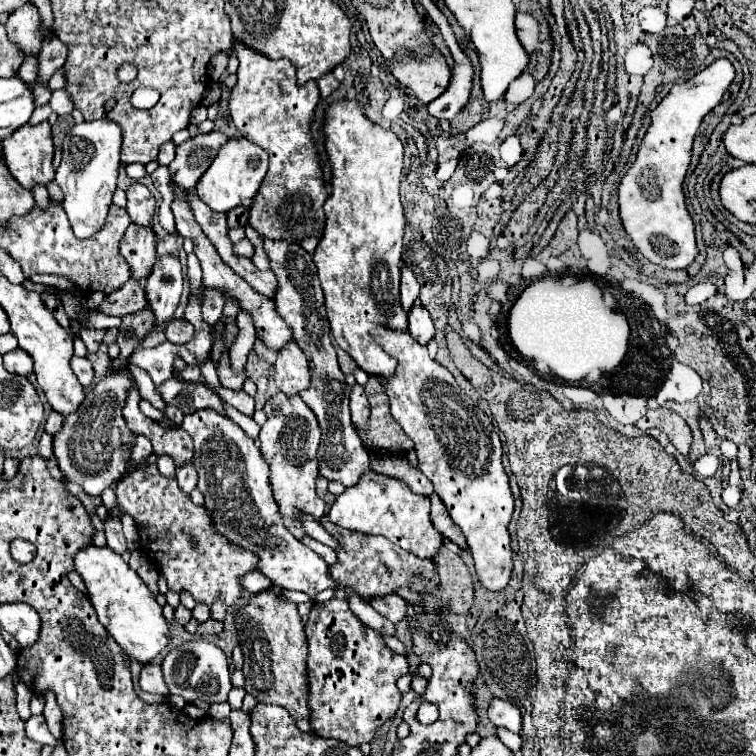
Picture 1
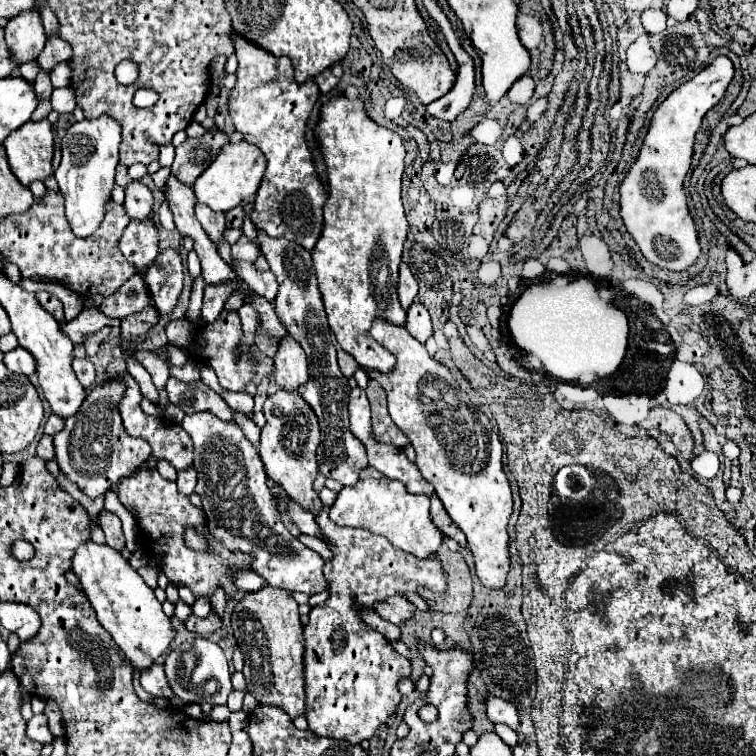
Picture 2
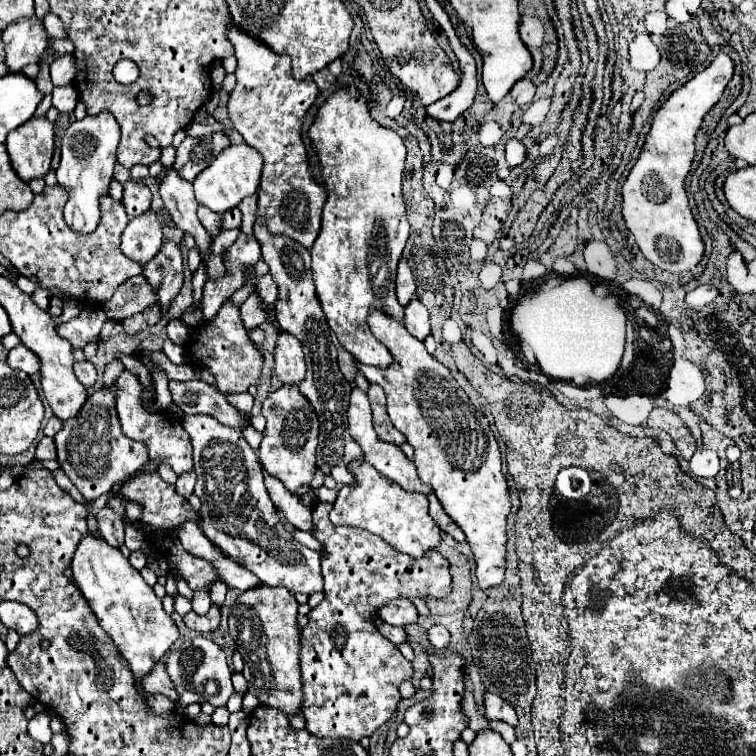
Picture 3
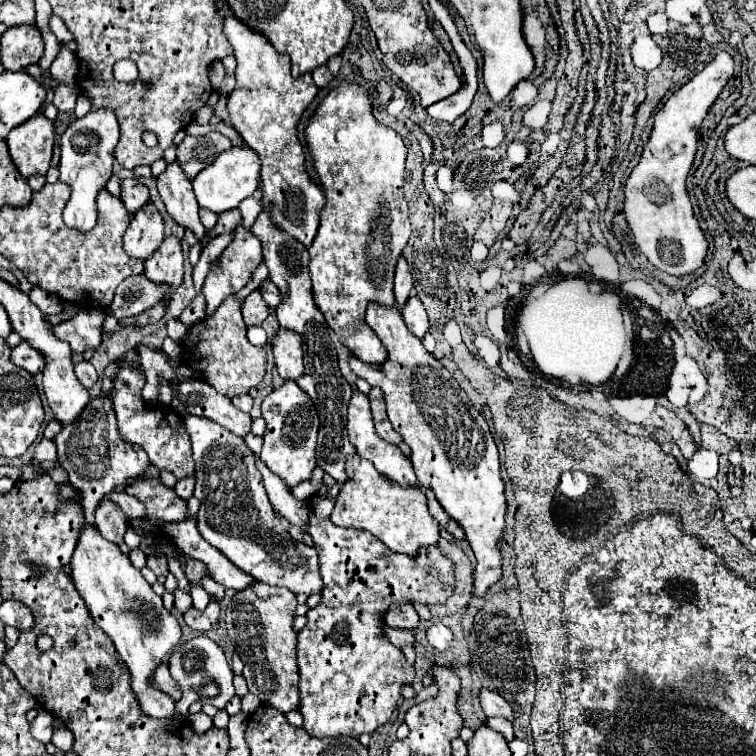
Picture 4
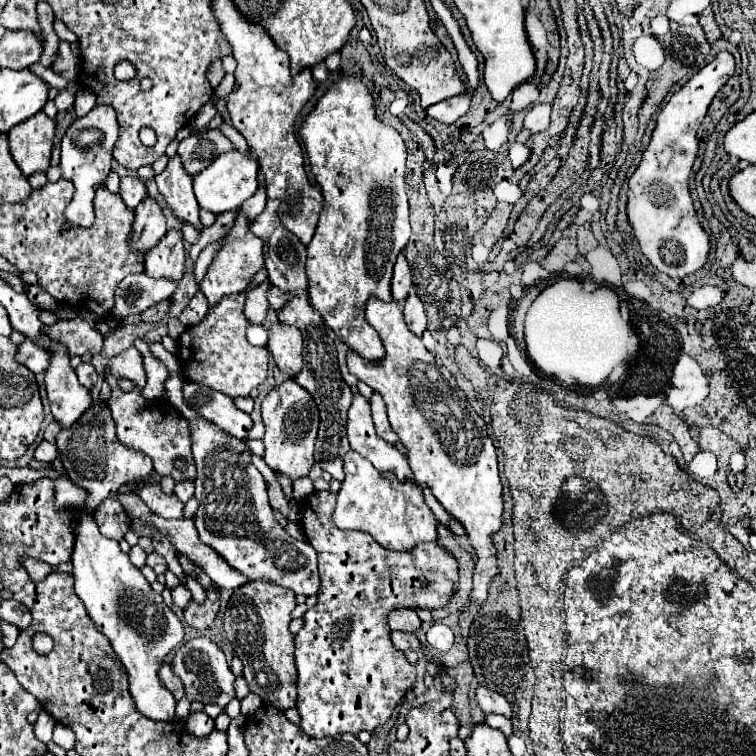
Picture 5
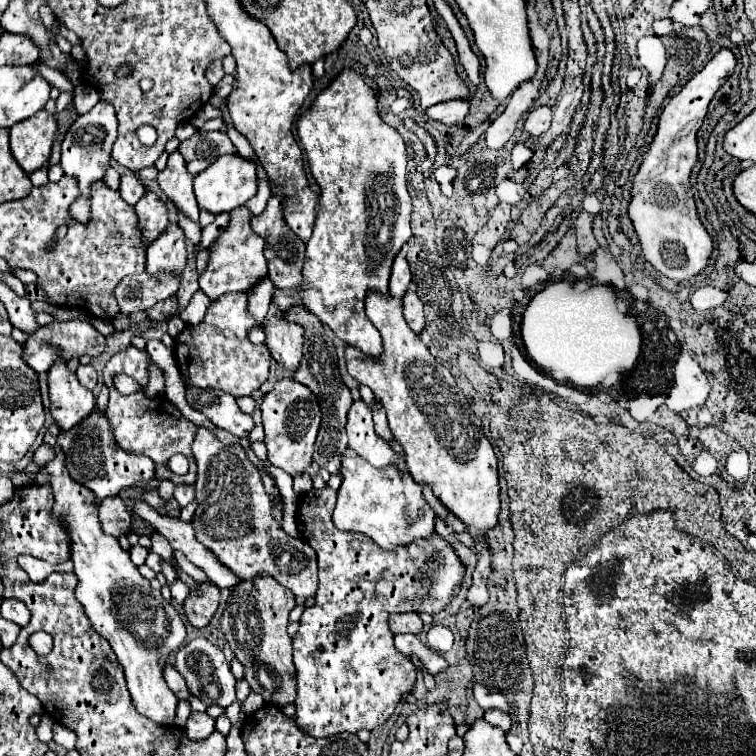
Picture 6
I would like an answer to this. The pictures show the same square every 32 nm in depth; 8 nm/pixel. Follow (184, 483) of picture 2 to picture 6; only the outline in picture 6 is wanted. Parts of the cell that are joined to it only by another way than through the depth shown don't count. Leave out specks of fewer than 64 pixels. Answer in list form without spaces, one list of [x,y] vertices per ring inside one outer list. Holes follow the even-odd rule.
[[[180,484],[180,486],[176,486],[174,498],[176,498],[182,506],[186,506],[188,502],[194,500],[194,486],[192,486],[192,484]]]

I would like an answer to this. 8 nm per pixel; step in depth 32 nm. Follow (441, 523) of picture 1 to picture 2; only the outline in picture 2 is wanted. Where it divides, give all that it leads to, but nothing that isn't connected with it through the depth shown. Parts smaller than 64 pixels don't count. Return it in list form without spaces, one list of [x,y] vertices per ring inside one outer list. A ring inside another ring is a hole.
[[[432,494],[432,496],[430,496],[430,500],[432,500],[430,516],[432,516],[432,522],[438,526],[438,530],[440,530],[444,536],[448,536],[448,538],[456,540],[460,546],[466,546],[466,538],[464,538],[462,530],[452,522],[452,518],[450,518],[450,516],[448,516],[448,512],[444,510],[444,506],[442,506],[440,498],[438,498],[436,494]]]

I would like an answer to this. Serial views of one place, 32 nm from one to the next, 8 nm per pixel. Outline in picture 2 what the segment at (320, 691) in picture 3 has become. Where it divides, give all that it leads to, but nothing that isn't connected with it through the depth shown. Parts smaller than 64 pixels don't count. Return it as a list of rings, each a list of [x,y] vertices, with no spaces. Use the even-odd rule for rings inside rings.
[[[324,506],[324,512],[316,516],[316,522],[320,524],[322,532],[332,540],[330,550],[334,552],[334,560],[326,562],[324,566],[326,580],[330,582],[328,590],[332,596],[324,604],[312,608],[310,620],[304,626],[306,638],[304,676],[306,676],[306,710],[308,710],[306,718],[310,732],[314,732],[316,736],[328,736],[346,740],[350,744],[360,744],[362,740],[370,740],[376,728],[382,726],[396,712],[402,698],[402,694],[398,692],[398,680],[410,676],[410,660],[400,656],[386,640],[382,640],[380,632],[366,626],[360,620],[360,614],[354,610],[354,601],[372,607],[376,602],[383,602],[396,594],[418,592],[420,586],[426,586],[434,594],[442,594],[446,588],[446,578],[440,568],[438,556],[420,560],[412,554],[402,552],[400,548],[394,548],[384,536],[376,536],[366,530],[342,528],[328,518],[328,508],[330,506]]]

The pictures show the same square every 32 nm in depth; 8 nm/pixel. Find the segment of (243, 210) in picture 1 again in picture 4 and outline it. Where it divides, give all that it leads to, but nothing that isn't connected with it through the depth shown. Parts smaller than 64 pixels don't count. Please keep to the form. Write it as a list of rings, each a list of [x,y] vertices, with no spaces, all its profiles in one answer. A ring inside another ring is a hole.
[[[238,208],[228,210],[228,212],[222,212],[220,218],[218,218],[218,224],[214,226],[214,232],[208,232],[208,240],[214,238],[216,234],[222,234],[222,232],[230,232],[230,230],[234,230],[234,226],[238,226],[238,220],[242,220]]]

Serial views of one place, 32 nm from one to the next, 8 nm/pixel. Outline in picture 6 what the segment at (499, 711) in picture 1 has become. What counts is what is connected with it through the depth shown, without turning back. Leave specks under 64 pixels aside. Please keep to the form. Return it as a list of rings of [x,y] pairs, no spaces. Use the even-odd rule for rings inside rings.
[[[476,684],[474,686],[474,696],[476,696],[476,702],[482,706],[482,710],[500,710],[500,712],[510,712],[510,706],[506,702],[506,698],[498,692],[492,692],[488,690],[486,686],[482,684]]]

